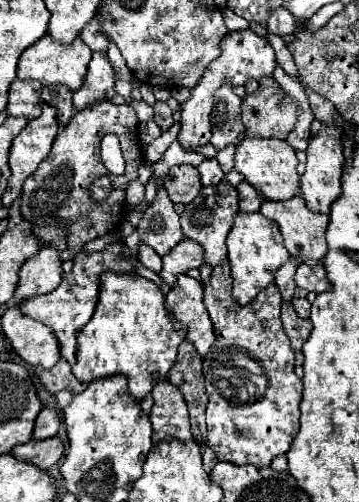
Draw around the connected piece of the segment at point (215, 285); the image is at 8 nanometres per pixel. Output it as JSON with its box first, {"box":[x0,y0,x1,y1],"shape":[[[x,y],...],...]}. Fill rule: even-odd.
{"box":[204,261,302,467],"shape":[[[228,261],[216,265],[204,285],[204,305],[210,313],[216,333],[216,343],[210,349],[210,357],[204,357],[204,381],[208,389],[206,445],[216,453],[218,461],[268,467],[274,457],[290,449],[298,433],[302,381],[294,373],[294,353],[280,321],[280,303],[282,295],[276,283],[260,291],[248,305],[236,303],[230,291]],[[234,365],[262,367],[262,375],[268,379],[268,389],[262,399],[254,403],[240,403],[236,391],[238,367]]]}

